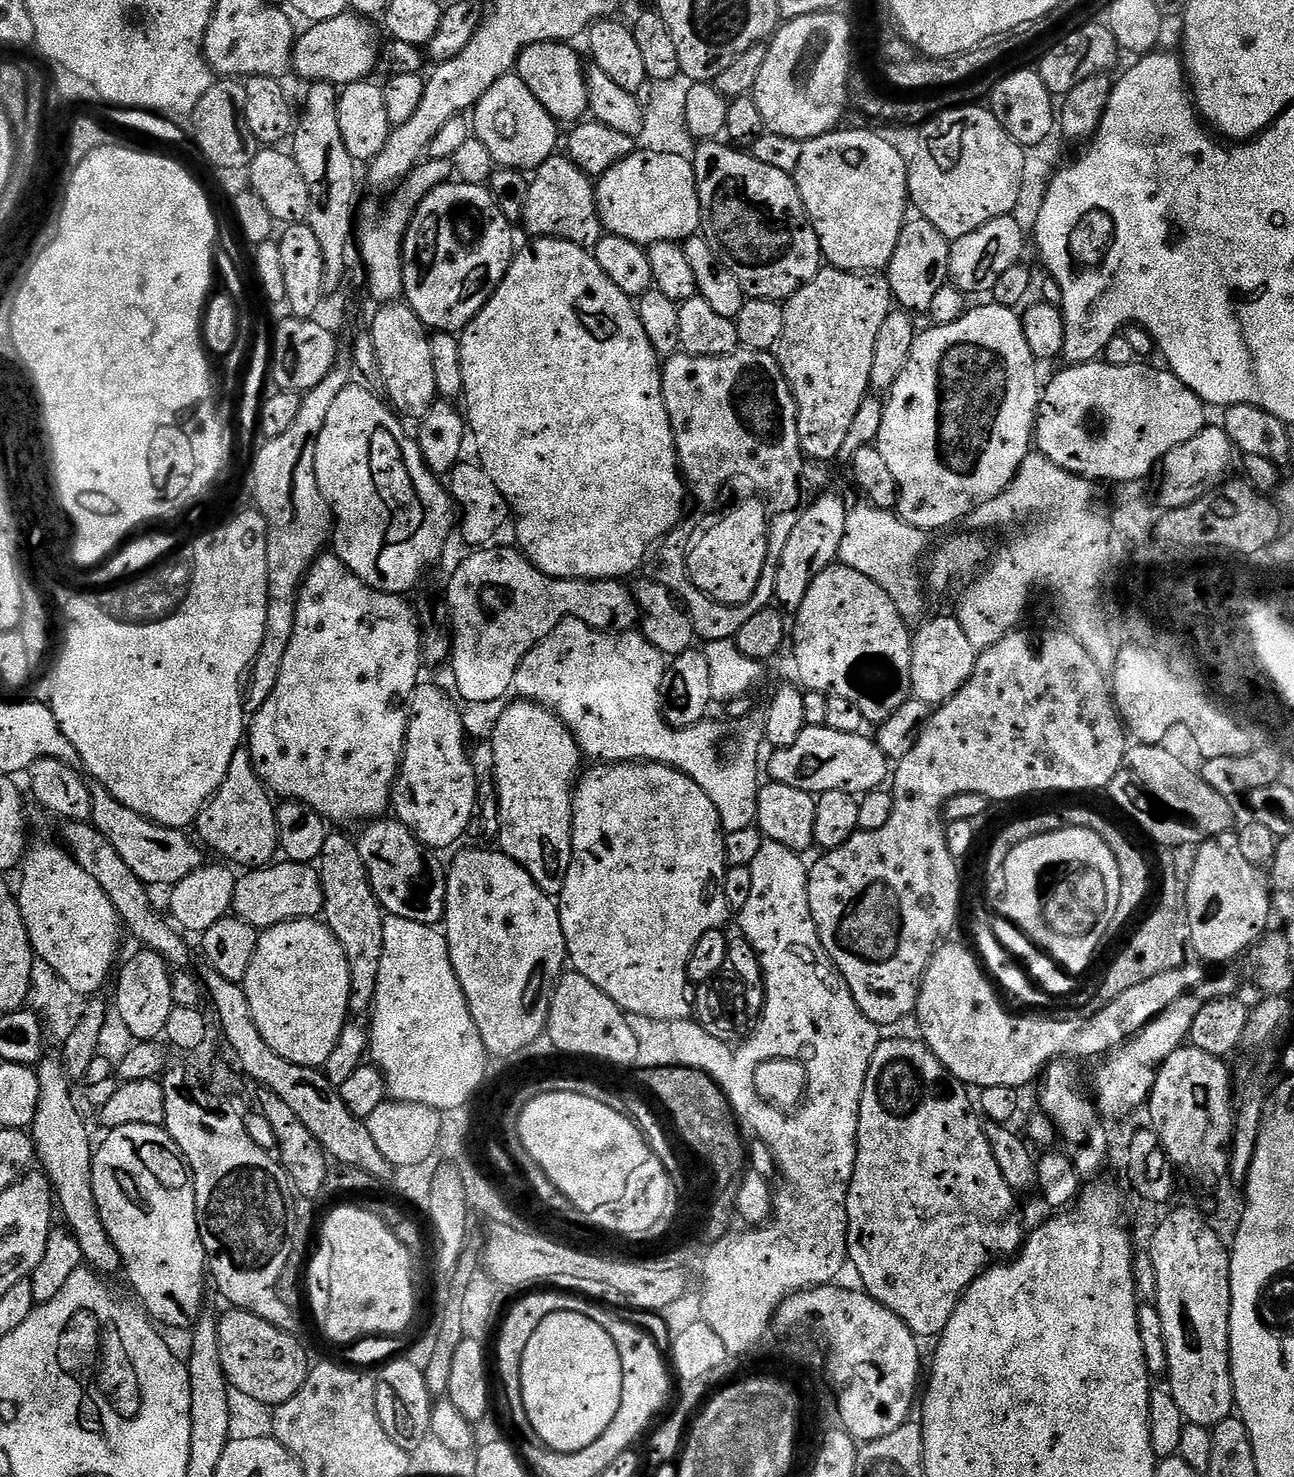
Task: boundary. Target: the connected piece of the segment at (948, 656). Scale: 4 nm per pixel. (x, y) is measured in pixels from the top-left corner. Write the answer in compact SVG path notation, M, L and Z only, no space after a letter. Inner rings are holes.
M955 615L925 619L920 629L915 629L910 654L910 686L912 696L933 706L944 704L966 686L976 665L978 649L970 646L966 630L956 621Z

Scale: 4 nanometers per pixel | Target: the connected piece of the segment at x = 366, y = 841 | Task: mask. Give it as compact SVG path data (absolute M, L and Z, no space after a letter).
M377 818L361 828L364 829L360 836L355 837L356 849L362 854L368 881L380 907L387 915L407 918L409 922L439 925L446 910L445 861L440 861L433 849L420 843L418 837L395 818Z

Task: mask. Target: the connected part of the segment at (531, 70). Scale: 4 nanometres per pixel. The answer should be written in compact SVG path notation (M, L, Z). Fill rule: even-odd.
M568 42L531 44L526 50L522 50L514 69L515 75L520 76L526 86L530 86L534 98L538 98L538 102L542 102L542 106L546 106L546 110L558 122L580 122L588 112L586 64L580 61L579 54L572 47Z

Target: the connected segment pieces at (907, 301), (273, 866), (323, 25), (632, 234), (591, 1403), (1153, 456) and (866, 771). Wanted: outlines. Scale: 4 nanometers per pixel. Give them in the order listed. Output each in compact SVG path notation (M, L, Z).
M912 218L905 223L892 261L886 269L889 277L897 276L900 279L900 285L897 283L894 288L894 300L903 311L909 314L927 313L930 301L936 293L934 286L941 283L942 277L948 271L951 253L950 241L929 220Z
M273 862L263 868L245 871L243 875L236 881L236 889L232 899L232 912L258 930L273 928L279 924L284 924L287 920L311 920L323 913L324 891L322 890L320 873L311 864Z
M351 10L342 13L338 18L315 21L296 37L296 46L292 49L291 71L297 72L307 82L337 86L369 79L380 56L382 60L380 36L372 24L375 23L371 19L357 16Z
M637 150L610 170L606 170L606 174L599 177L595 185L605 233L647 246L658 242L683 242L701 231L696 171L692 169L692 161L687 156L654 154Z
M573 1312L550 1314L550 1318L534 1330L534 1338L530 1338L526 1354L522 1354L522 1402L528 1415L528 1428L536 1431L545 1449L554 1452L586 1450L586 1446L598 1442L598 1438L606 1434L606 1426L614 1422L614 1414L618 1414L622 1402L622 1358L618 1358L615 1338L605 1325L590 1322L590 1318Z
M1093 362L1064 366L1043 389L1040 410L1036 413L1035 447L1050 458L1054 466L1062 466L1062 470L1093 482L1113 480L1114 485L1121 486L1128 480L1150 477L1152 467L1155 464L1157 467L1167 452L1204 429L1206 405L1171 370L1151 368L1148 364L1133 362L1114 366L1107 362Z
M805 726L802 734L791 746L777 748L768 760L768 772L773 781L786 786L794 786L794 790L806 790L813 794L822 792L851 792L863 794L874 792L885 787L890 776L890 761L882 754L875 739L868 734L842 734L842 730L830 730L828 727L810 728Z

